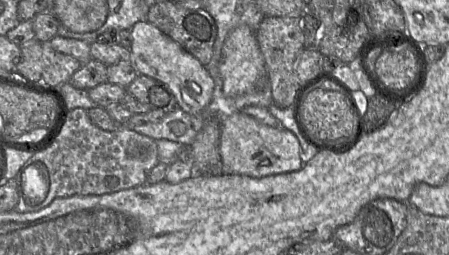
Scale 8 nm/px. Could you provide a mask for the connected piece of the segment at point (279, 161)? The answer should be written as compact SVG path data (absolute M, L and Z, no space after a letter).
M243 112L233 113L222 124L220 155L224 174L262 178L298 171L303 167L300 149L299 140L290 130L270 127Z

